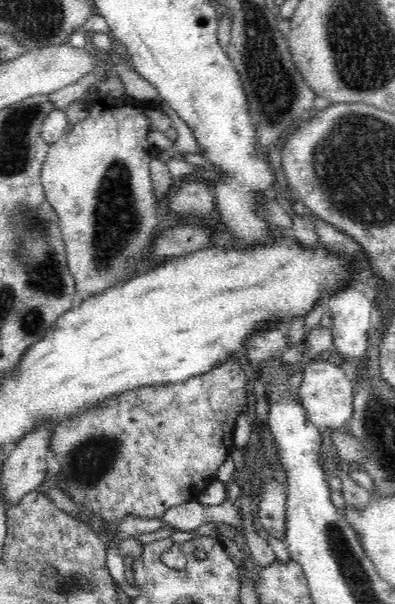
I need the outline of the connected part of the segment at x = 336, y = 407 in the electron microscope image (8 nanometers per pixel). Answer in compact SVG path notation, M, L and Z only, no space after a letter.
M327 361L313 362L306 365L298 391L309 420L317 425L319 429L340 431L347 428L347 421L354 412L352 381L348 376L349 374L344 367L332 365Z

